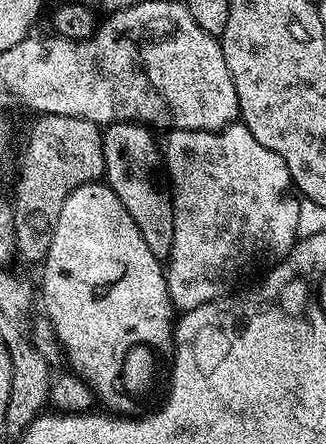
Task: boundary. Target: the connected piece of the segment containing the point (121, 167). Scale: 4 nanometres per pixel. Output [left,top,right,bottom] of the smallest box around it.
[102,122,172,260]

